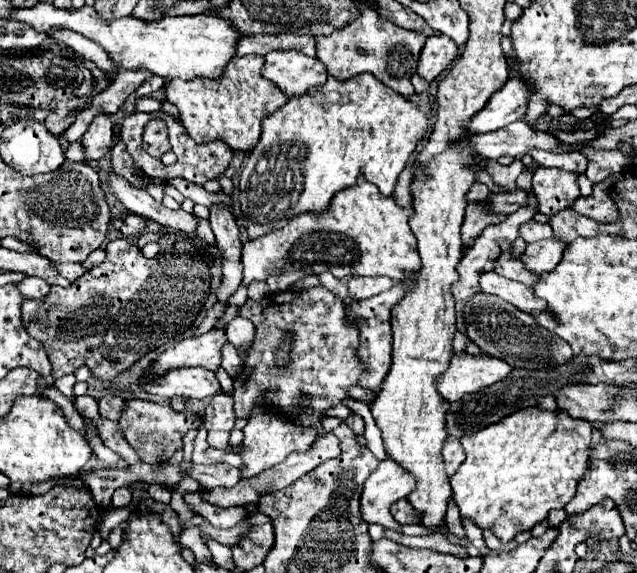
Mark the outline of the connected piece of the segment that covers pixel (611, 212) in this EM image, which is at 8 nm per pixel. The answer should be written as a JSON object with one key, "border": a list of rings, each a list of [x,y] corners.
{"border":[[[598,183],[594,185],[594,191],[590,197],[580,196],[573,202],[573,209],[581,215],[592,217],[596,221],[608,223],[608,221],[616,221],[618,219],[618,211],[614,201],[608,195],[608,185],[606,183]]]}

